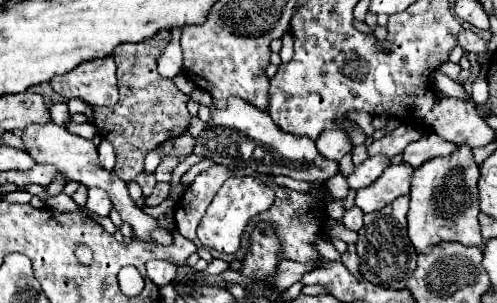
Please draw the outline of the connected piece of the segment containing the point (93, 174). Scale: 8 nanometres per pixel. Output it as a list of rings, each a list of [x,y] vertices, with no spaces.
[[[50,121],[50,123],[44,123],[44,125],[36,125],[36,123],[28,125],[28,127],[22,131],[22,141],[24,141],[24,145],[26,145],[26,151],[36,159],[36,163],[52,163],[52,165],[56,165],[70,181],[78,181],[78,183],[82,183],[82,185],[86,185],[86,187],[100,187],[100,189],[104,189],[104,191],[110,195],[110,199],[112,199],[116,211],[120,213],[122,221],[128,223],[128,225],[134,229],[134,239],[144,241],[144,243],[156,243],[156,241],[152,239],[152,231],[156,231],[156,229],[166,229],[166,231],[174,233],[174,227],[172,227],[172,225],[160,225],[154,217],[146,215],[144,209],[136,207],[136,203],[134,203],[134,201],[130,199],[130,195],[128,195],[126,183],[120,181],[114,173],[110,173],[110,171],[106,171],[106,169],[100,167],[100,163],[98,163],[98,151],[96,151],[96,147],[94,147],[92,141],[86,141],[86,139],[82,139],[82,137],[76,137],[74,133],[68,133],[66,127],[60,127],[60,125],[52,123],[52,121]]]

